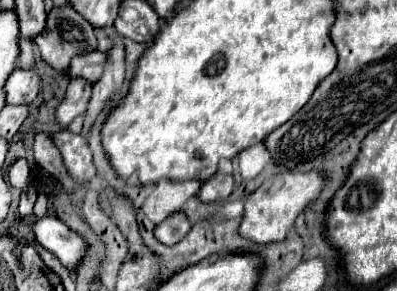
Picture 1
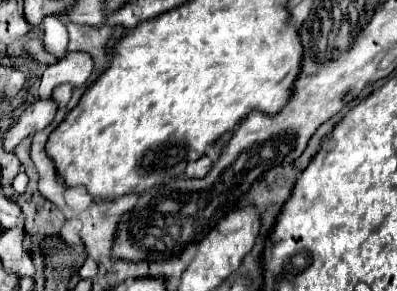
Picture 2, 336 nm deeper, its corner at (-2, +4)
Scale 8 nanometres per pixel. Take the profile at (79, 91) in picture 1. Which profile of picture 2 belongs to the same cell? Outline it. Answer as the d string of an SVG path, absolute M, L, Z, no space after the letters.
M35 100L23 114L21 118L3 132L3 146L5 150L13 150L23 138L27 138L33 132L41 132L45 130L57 112L57 104L55 100L47 100L47 102L39 102Z

